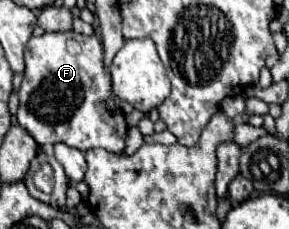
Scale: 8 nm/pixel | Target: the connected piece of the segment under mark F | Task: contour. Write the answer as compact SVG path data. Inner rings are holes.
M76 31L44 33L26 45L26 71L18 91L18 125L40 145L66 143L82 153L102 147L110 153L124 151L126 121L114 103L110 75L102 65L102 41Z

